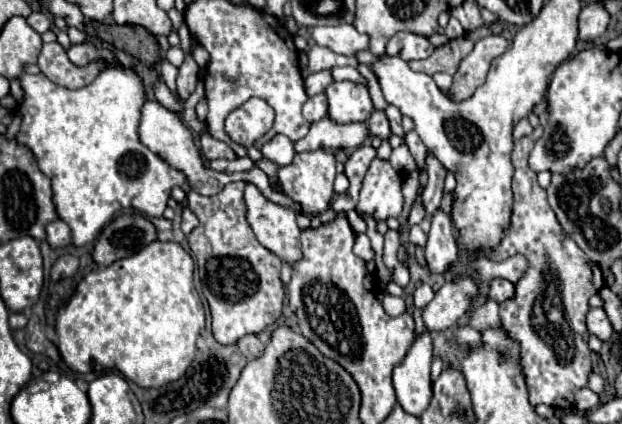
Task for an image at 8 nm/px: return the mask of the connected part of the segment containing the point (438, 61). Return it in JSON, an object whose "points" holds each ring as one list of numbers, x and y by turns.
{"points":[[494,23,494,25,484,25,476,31,470,31,466,33,464,37,460,39,454,39,442,47,438,47,434,51,434,55,430,55,428,59,424,61,410,61,410,69,416,69,416,71,422,71,422,73,428,73,428,75,434,75,442,69,458,69,458,63,472,51,472,47,476,45,476,41,480,41,484,35,490,35,490,33,500,33,500,25]]}

